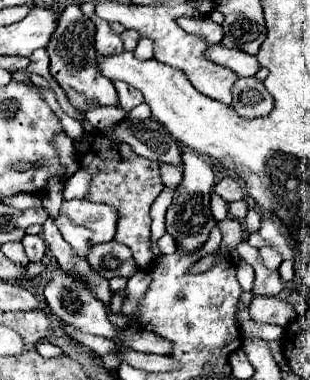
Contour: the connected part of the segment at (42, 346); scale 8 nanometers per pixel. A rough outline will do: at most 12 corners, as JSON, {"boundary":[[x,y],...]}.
{"boundary":[[39,341],[37,351],[43,357],[61,357],[63,351],[49,341]]}

